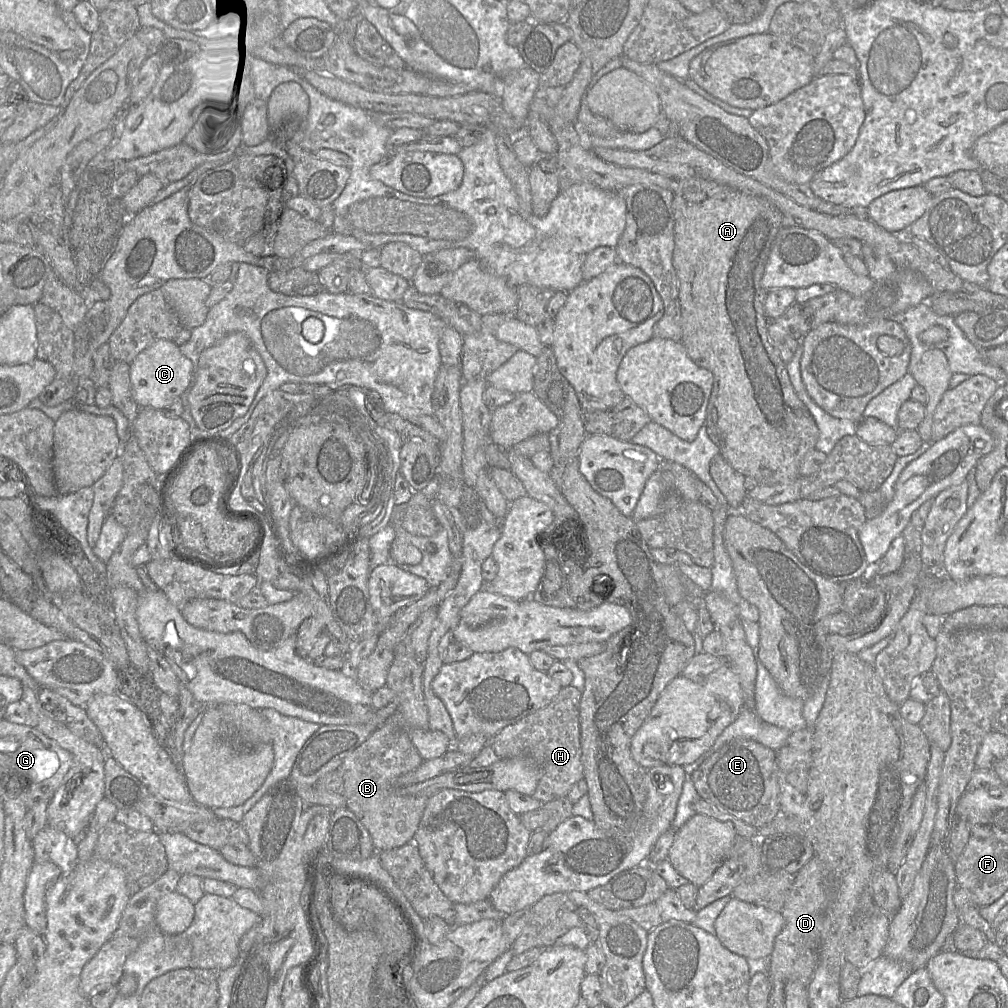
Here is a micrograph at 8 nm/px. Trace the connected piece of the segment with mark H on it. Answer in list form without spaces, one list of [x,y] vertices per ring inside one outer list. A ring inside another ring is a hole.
[[[571,685],[562,688],[549,705],[504,727],[487,743],[500,759],[529,757],[537,763],[542,777],[532,797],[543,804],[568,796],[573,785],[584,779],[579,725],[581,694]]]

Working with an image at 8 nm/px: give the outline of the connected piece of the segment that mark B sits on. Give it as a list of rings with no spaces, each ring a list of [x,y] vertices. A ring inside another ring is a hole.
[[[438,607],[424,611],[409,627],[395,648],[386,685],[398,698],[396,711],[360,746],[350,752],[339,769],[343,777],[342,794],[346,807],[366,827],[375,852],[398,848],[413,841],[429,797],[402,796],[395,793],[396,779],[416,769],[423,759],[412,743],[411,729],[429,729],[428,710],[423,690],[424,662],[428,655],[429,637],[438,616]]]

